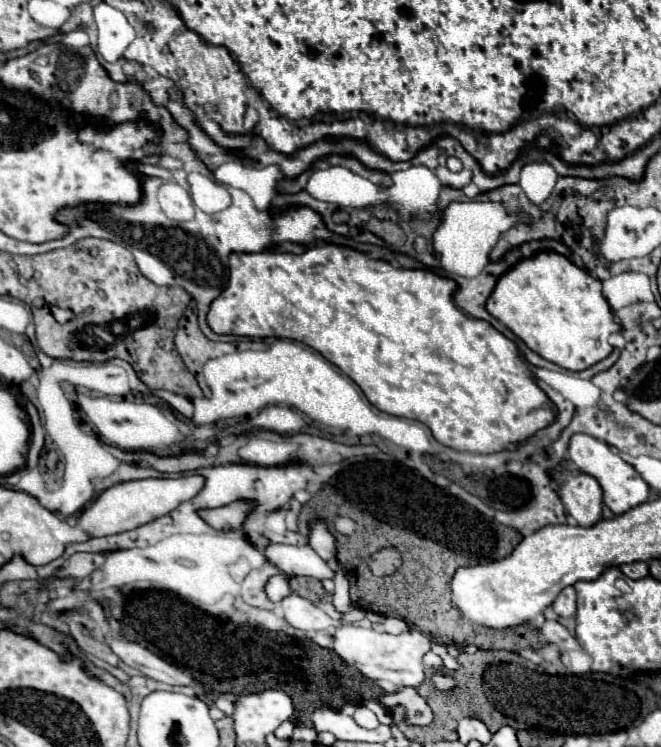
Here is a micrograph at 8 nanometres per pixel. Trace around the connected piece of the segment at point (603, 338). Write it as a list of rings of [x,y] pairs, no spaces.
[[[553,250],[521,258],[503,272],[487,300],[487,310],[533,352],[573,372],[607,358],[613,350],[609,336],[621,332],[621,324],[603,296],[601,280]]]

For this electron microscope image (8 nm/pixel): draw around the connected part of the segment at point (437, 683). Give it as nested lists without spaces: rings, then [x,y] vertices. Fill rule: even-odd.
[[[433,672],[433,674],[431,674],[431,682],[433,682],[433,686],[435,686],[437,690],[441,690],[441,692],[451,692],[451,690],[457,686],[455,678],[449,676],[449,674],[443,674],[443,672]]]

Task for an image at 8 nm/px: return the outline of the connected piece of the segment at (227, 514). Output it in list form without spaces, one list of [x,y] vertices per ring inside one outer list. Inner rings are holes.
[[[233,502],[223,508],[215,510],[201,510],[199,514],[217,530],[229,530],[229,528],[239,528],[243,524],[245,514],[249,512],[249,506],[245,502]]]

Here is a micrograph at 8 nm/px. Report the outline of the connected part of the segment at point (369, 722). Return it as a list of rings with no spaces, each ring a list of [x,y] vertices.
[[[357,706],[355,714],[353,714],[353,720],[355,720],[361,728],[367,728],[367,730],[373,730],[373,728],[379,726],[379,718],[377,718],[371,710],[367,710],[365,706]]]

